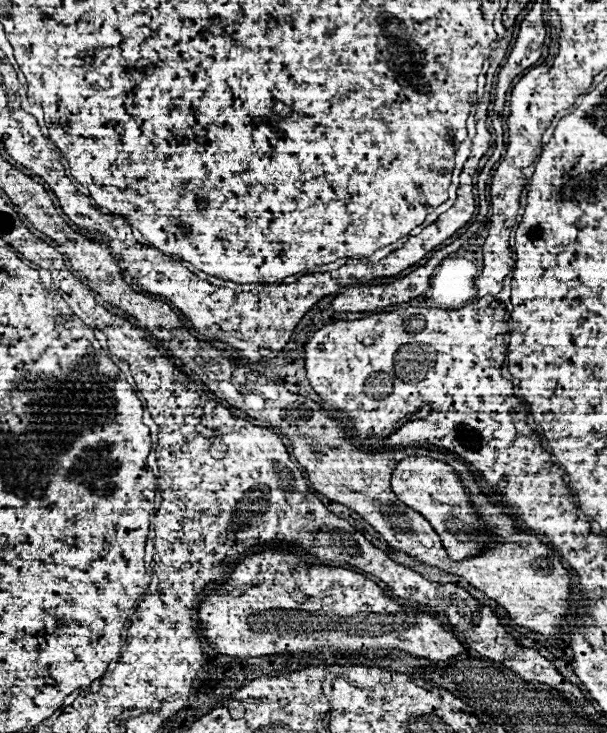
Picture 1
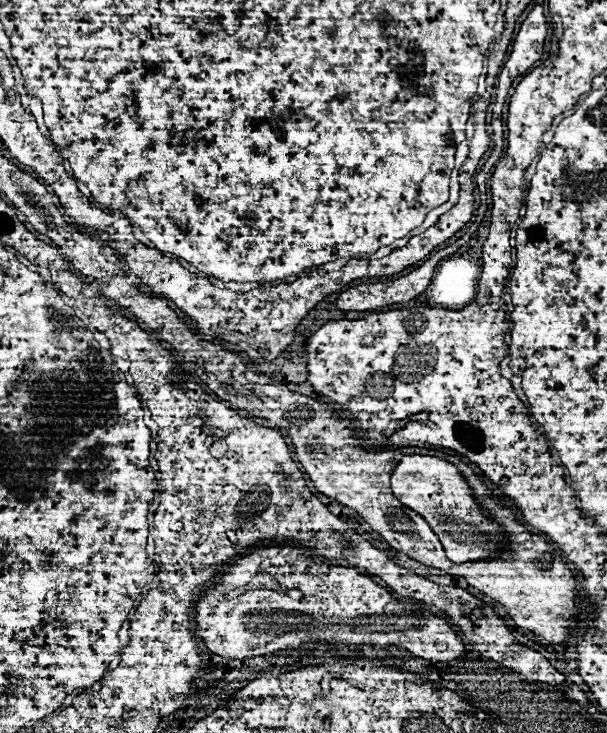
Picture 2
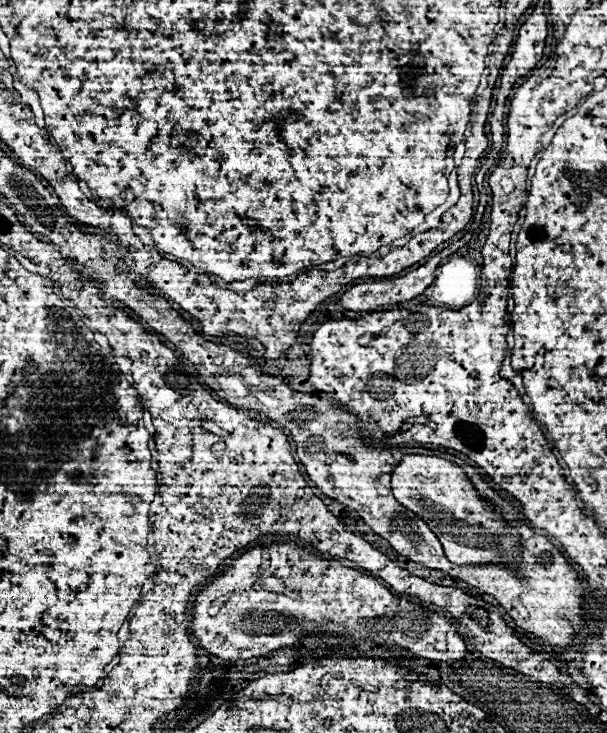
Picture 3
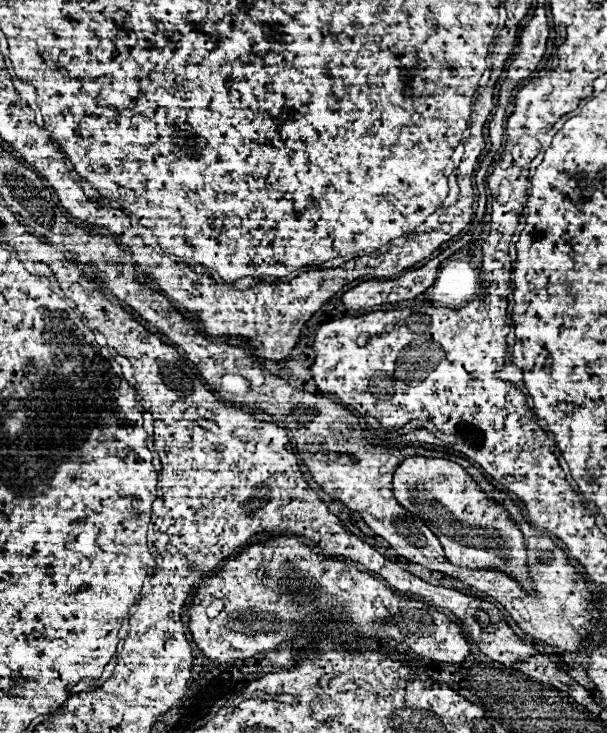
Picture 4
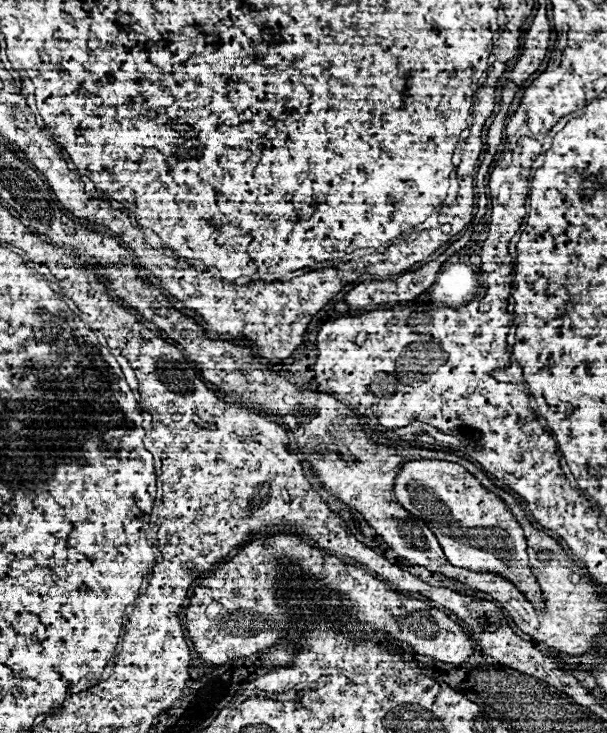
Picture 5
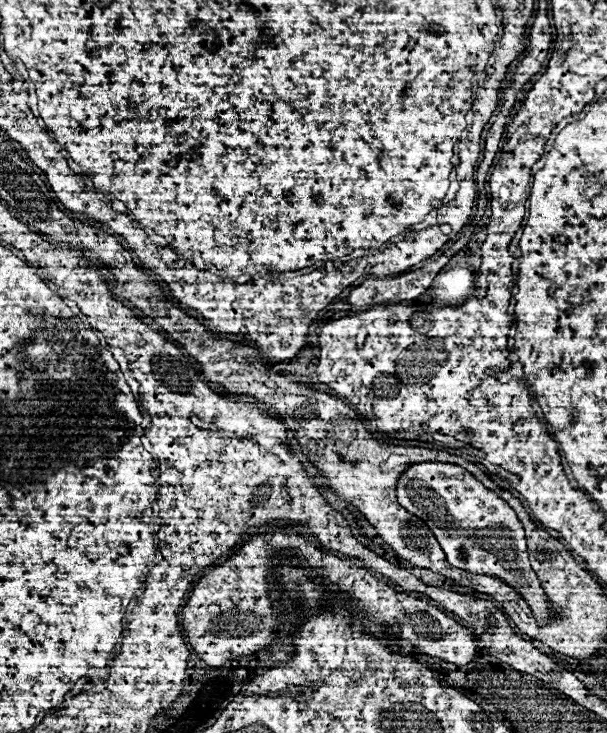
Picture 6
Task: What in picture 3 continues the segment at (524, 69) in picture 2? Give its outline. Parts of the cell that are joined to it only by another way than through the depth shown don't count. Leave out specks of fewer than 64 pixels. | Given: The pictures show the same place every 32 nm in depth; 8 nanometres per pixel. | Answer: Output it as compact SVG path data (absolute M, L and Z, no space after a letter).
M535 7L526 22L521 25L516 44L514 44L516 48L510 56L510 62L502 70L496 104L502 104L502 106L508 104L508 98L510 98L508 92L514 88L514 84L536 68L536 64L540 62L544 54L547 36L548 23L544 9Z

